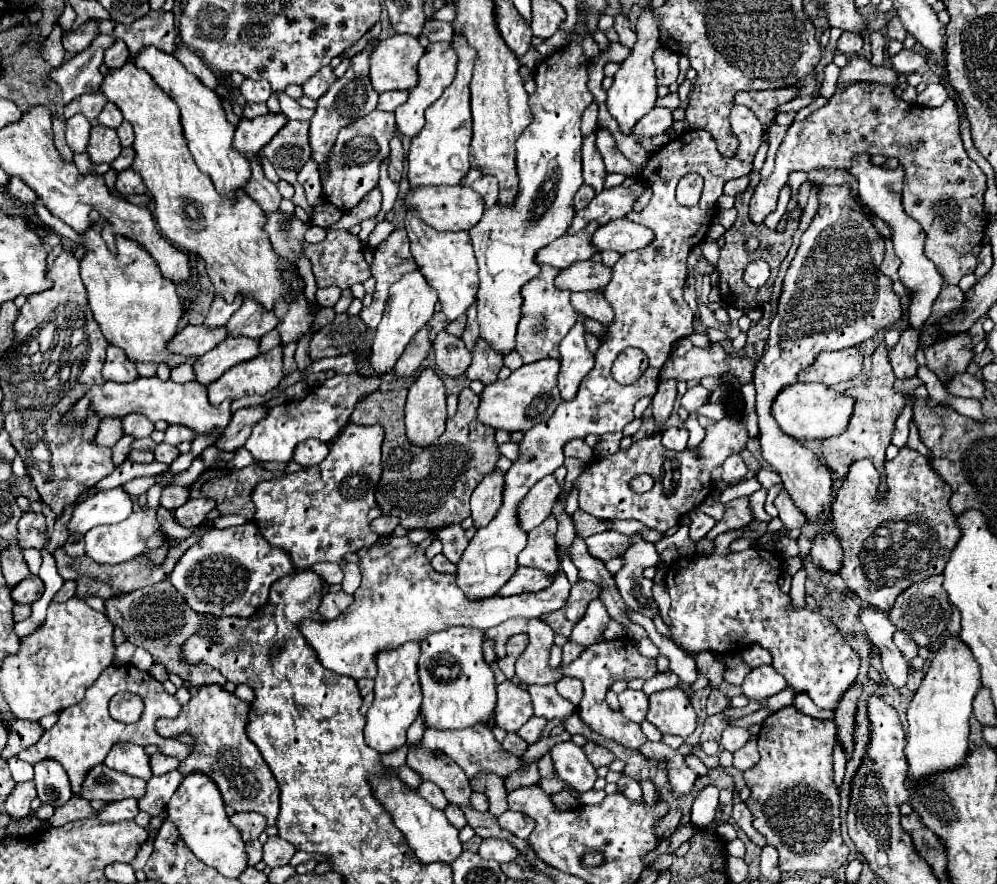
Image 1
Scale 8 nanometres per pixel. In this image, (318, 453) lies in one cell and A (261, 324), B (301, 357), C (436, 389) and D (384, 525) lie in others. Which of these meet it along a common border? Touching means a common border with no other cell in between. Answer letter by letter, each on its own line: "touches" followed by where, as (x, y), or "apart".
A: apart
B: apart
C: apart
D: apart

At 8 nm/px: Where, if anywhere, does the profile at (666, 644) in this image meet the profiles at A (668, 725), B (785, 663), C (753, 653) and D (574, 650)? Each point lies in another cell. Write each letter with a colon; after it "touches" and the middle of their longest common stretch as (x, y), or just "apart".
A: touches (683, 692)
B: touches (677, 644)
C: apart
D: apart

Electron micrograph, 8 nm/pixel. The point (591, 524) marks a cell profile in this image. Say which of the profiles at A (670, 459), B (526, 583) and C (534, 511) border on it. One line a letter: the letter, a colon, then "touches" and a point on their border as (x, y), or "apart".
A: touches (591, 514)
B: apart
C: apart

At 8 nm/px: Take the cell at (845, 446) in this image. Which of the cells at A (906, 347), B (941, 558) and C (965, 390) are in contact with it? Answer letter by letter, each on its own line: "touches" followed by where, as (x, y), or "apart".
A: touches (891, 365)
B: touches (872, 464)
C: apart

